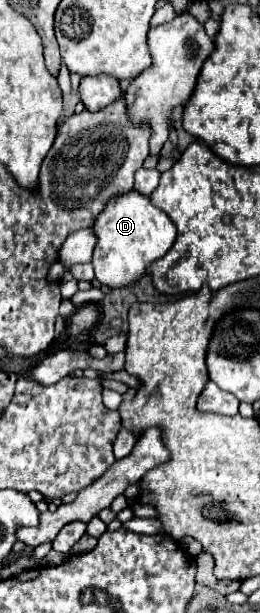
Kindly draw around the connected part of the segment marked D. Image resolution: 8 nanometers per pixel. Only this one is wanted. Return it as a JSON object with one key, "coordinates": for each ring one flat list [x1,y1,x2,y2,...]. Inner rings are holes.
{"coordinates":[[134,188,126,194,118,194,118,198,114,200,110,198,102,214,98,214,98,218,94,220,92,230,98,238,92,266,96,278,110,288,134,284,154,260,162,258,172,248,176,240,174,222,162,210,158,210,148,196,140,194]]}

